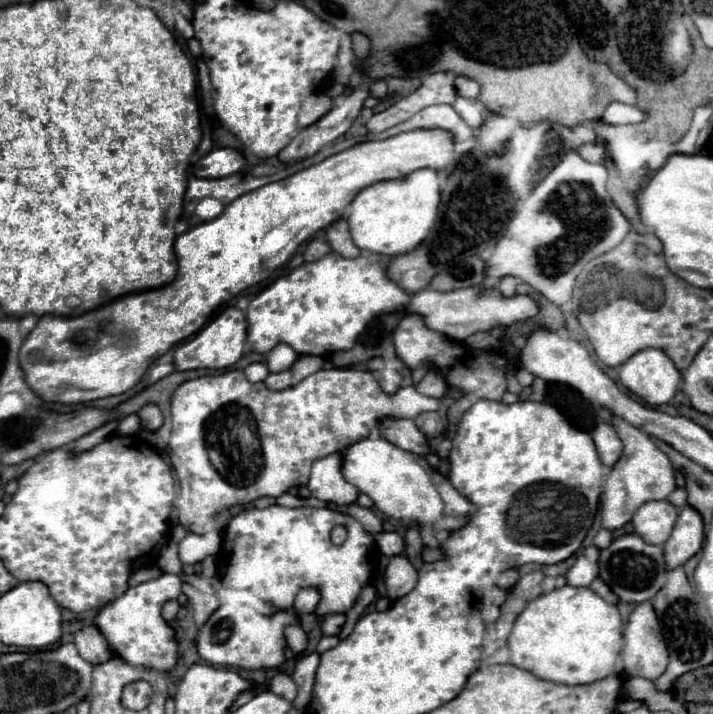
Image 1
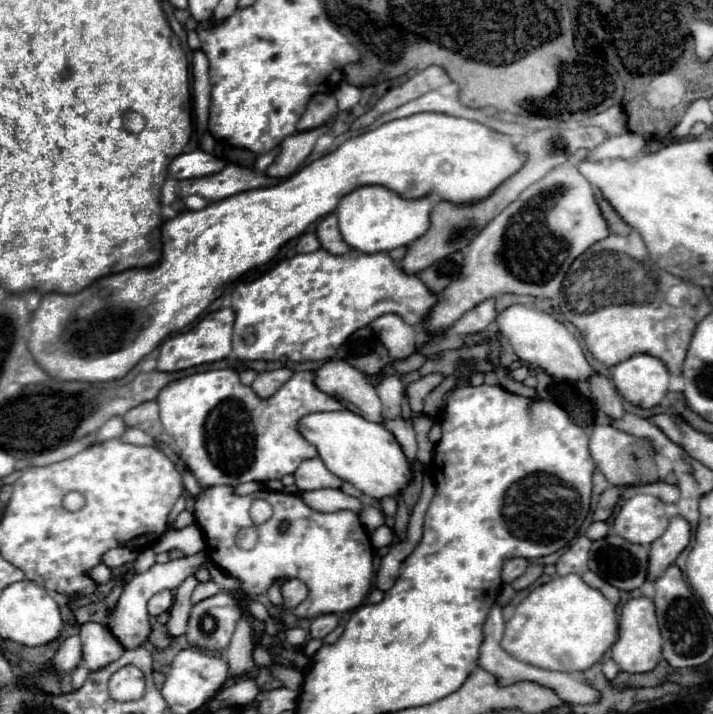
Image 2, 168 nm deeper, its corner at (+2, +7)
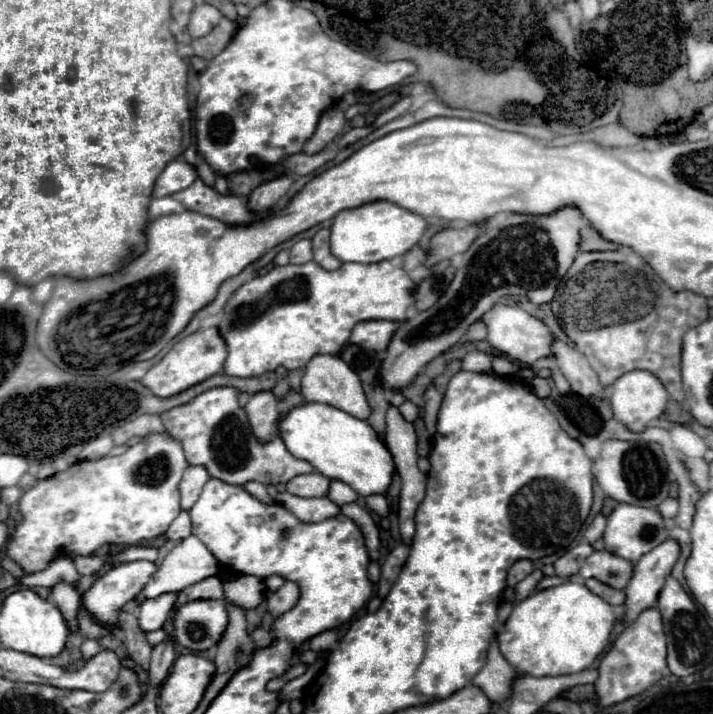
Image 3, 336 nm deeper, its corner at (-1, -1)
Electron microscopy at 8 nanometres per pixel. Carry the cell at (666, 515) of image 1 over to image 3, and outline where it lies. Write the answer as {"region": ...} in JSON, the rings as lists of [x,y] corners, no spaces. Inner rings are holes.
{"region":[[[619,503],[611,515],[607,517],[607,527],[603,533],[603,541],[605,541],[605,549],[613,551],[613,555],[621,555],[621,559],[629,559],[629,561],[637,561],[641,555],[649,553],[651,549],[655,549],[659,543],[669,539],[669,531],[665,529],[663,517],[659,515],[657,509],[649,509],[649,507],[633,507],[627,503]]]}

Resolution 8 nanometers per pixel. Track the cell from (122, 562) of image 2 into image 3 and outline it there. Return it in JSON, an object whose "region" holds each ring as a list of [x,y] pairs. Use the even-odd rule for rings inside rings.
{"region":[[[75,555],[73,563],[81,575],[95,575],[105,567],[105,557],[85,557],[85,555]]]}

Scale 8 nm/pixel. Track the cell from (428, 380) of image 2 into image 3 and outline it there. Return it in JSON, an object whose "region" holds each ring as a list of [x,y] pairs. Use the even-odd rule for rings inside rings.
{"region":[[[411,401],[401,403],[397,409],[399,409],[399,413],[403,415],[403,419],[409,421],[409,423],[413,423],[413,421],[419,417],[419,409],[417,409],[417,405],[413,405]]]}

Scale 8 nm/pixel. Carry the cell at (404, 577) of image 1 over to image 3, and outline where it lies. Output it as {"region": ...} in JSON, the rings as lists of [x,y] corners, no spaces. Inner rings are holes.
{"region":[[[403,543],[397,545],[395,549],[391,549],[391,553],[387,555],[387,559],[385,559],[383,567],[381,567],[381,579],[377,583],[377,595],[381,599],[389,593],[391,585],[395,583],[401,567],[403,567],[403,563],[407,559],[407,555],[409,555],[409,545],[403,545]]]}

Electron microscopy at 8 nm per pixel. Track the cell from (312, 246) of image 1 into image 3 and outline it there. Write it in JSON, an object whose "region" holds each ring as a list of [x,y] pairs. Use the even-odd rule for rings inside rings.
{"region":[[[299,239],[289,249],[289,261],[291,263],[309,263],[311,259],[313,259],[313,253],[311,253],[311,241],[309,239]]]}

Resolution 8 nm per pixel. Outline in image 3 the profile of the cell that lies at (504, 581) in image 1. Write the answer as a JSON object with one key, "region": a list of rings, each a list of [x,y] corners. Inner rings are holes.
{"region":[[[523,559],[523,561],[517,561],[511,569],[509,569],[509,575],[507,575],[507,585],[509,587],[515,587],[519,581],[523,581],[529,573],[533,571],[533,563],[529,559]]]}

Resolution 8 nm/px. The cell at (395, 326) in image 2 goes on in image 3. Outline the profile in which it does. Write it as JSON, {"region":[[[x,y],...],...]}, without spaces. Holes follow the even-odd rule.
{"region":[[[363,321],[353,327],[349,343],[381,353],[387,349],[391,335],[395,333],[397,327],[399,327],[399,323],[395,323],[395,321]]]}

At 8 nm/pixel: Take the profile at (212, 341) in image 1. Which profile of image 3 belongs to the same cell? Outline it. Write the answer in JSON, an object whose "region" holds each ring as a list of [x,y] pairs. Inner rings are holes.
{"region":[[[209,327],[201,333],[187,335],[179,343],[175,343],[173,349],[145,373],[141,383],[145,383],[145,387],[149,387],[149,391],[153,391],[153,395],[157,395],[157,397],[163,397],[163,399],[173,397],[193,385],[205,381],[207,377],[217,375],[225,363],[225,355],[227,355],[227,347],[225,347],[219,331],[215,327]]]}

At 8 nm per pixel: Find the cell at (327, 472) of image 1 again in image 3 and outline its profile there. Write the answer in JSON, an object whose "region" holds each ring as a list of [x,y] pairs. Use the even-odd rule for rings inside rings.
{"region":[[[309,473],[309,475],[297,475],[287,483],[287,493],[297,497],[323,497],[327,495],[329,479],[321,473]]]}

